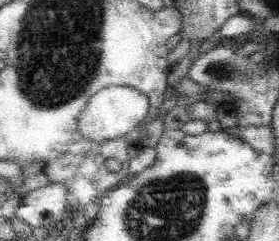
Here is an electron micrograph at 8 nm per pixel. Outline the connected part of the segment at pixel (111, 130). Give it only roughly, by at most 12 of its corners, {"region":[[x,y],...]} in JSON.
{"region":[[135,88],[97,91],[77,117],[81,136],[113,141],[150,111]]}

